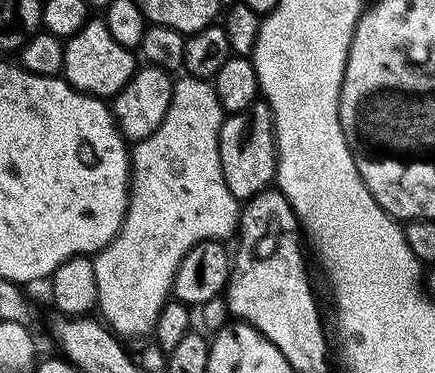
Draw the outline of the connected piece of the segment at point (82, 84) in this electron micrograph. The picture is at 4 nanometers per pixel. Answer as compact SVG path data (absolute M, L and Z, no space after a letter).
M90 17L89 21L83 24L83 28L75 32L75 36L64 39L64 44L63 77L73 89L81 91L82 94L92 94L94 98L111 100L132 80L139 69L134 51L111 37L104 17Z

